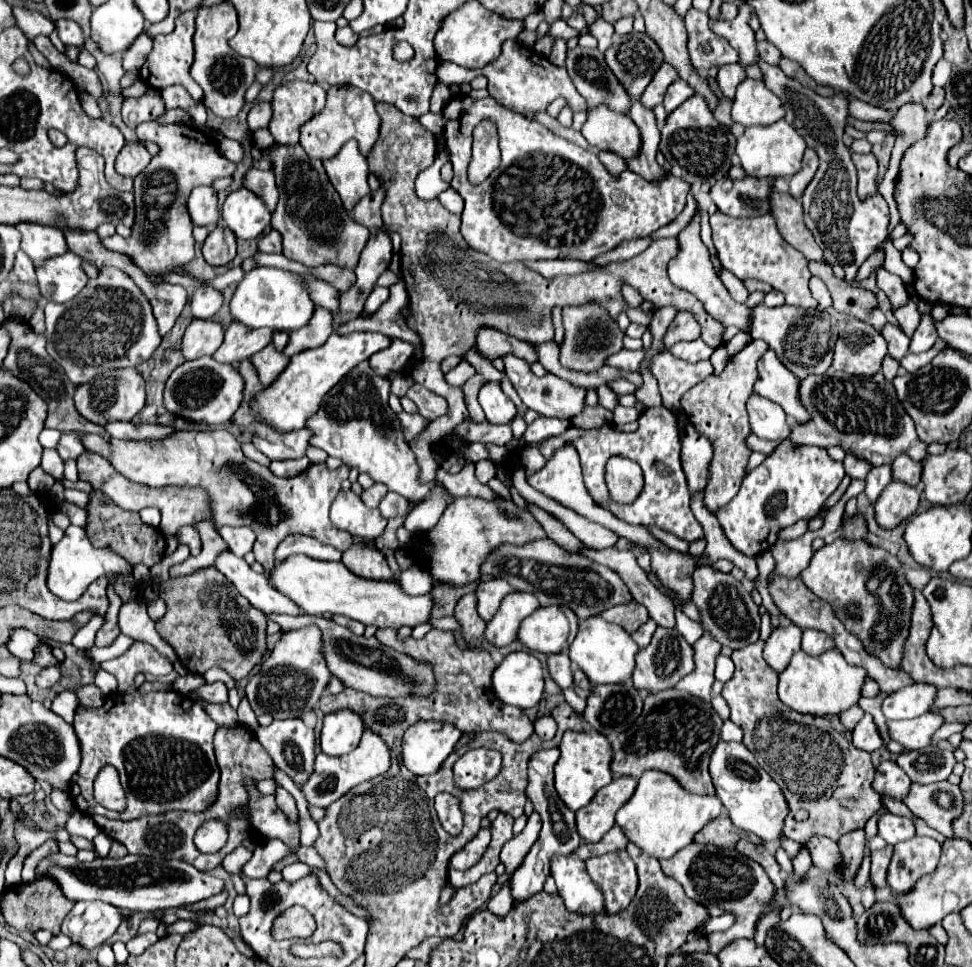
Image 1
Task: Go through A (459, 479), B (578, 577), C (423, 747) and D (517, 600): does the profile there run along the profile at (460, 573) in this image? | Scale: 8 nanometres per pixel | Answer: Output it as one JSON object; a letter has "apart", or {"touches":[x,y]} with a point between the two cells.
{"A":{"touches":[474,496]},"B":{"touches":[508,544]},"C":"apart","D":"apart"}

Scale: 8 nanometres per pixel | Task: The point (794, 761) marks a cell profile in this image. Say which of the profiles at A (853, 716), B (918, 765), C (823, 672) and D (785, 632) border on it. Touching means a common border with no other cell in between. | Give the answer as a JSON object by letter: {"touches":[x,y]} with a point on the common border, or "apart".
{"A":{"touches":[842,726]},"B":"apart","C":{"touches":[795,709]},"D":{"touches":[766,662]}}

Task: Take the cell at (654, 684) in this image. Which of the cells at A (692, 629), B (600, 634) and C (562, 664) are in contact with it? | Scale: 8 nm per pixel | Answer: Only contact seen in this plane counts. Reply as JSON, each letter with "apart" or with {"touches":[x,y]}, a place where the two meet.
{"A":{"touches":[683,636]},"B":{"touches":[634,664]},"C":"apart"}

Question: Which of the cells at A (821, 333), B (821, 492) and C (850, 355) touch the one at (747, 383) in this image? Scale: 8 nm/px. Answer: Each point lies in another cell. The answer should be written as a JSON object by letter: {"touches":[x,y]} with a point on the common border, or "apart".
{"A":{"touches":[763,340]},"B":{"touches":[734,496]},"C":"apart"}

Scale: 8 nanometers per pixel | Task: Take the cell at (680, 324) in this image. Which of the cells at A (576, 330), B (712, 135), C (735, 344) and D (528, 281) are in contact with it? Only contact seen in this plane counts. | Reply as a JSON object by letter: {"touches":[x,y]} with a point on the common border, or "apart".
{"A":"apart","B":"apart","C":"apart","D":{"touches":[696,318]}}

